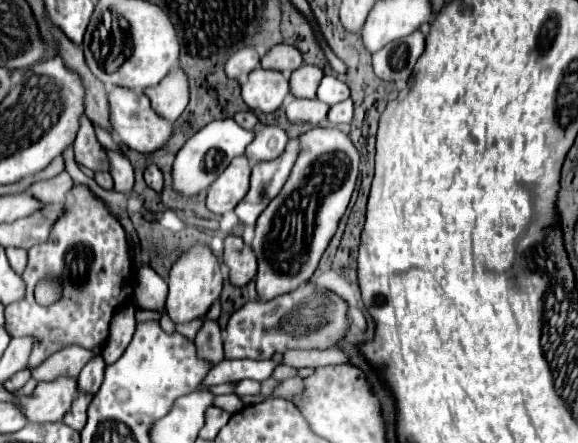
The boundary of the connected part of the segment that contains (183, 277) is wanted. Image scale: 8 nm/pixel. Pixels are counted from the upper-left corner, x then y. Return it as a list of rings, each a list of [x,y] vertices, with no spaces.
[[[196,243],[192,245],[186,253],[178,257],[178,261],[170,269],[170,279],[168,279],[168,299],[166,299],[166,311],[174,323],[188,323],[192,319],[198,319],[206,315],[210,305],[220,297],[224,283],[222,275],[222,263],[218,257],[210,251],[208,245]]]

